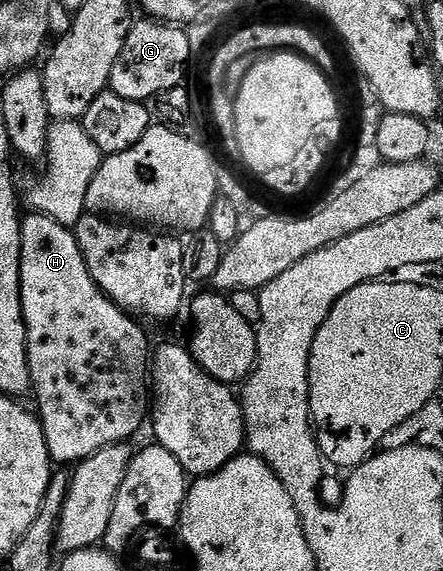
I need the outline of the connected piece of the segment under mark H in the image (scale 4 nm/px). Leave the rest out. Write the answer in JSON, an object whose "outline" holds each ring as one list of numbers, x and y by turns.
{"outline":[[38,213,24,214,22,216,23,228,23,256,21,257,21,301,23,302,23,320,27,326,27,356,29,357,29,369,31,370,31,381,36,388,55,387,59,383,59,391,34,392,35,399,39,402,37,406,37,418,43,427,46,437,46,445,50,451,51,460,59,465,71,463,75,465,87,459,93,453,108,447,111,444,126,442,130,436,135,434,139,427,149,415,149,346,147,347,147,335,138,327,136,322,126,311,122,311,112,299,93,281,89,269,85,265,85,257,75,240,74,230,61,225,53,217]]}

